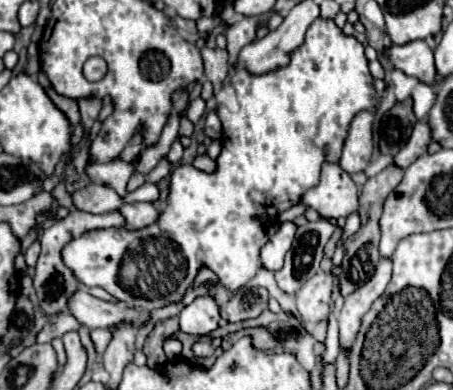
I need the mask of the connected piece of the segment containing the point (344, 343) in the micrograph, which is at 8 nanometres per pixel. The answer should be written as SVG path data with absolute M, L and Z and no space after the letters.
M381 258L373 278L345 298L345 304L339 314L339 344L341 344L339 348L343 352L349 352L349 348L353 346L361 326L361 318L367 314L371 304L385 292L389 278L391 278L391 260Z

